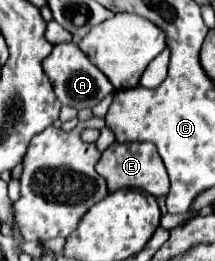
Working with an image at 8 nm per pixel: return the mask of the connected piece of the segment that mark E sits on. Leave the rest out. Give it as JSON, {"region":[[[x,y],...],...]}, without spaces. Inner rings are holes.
{"region":[[[114,141],[102,153],[102,157],[96,165],[96,171],[106,179],[110,191],[118,191],[124,187],[140,187],[142,191],[152,193],[154,197],[162,197],[162,195],[168,195],[168,189],[170,189],[166,167],[164,167],[160,155],[156,155],[156,147],[152,143],[140,143],[140,141],[118,143],[118,141]]]}

